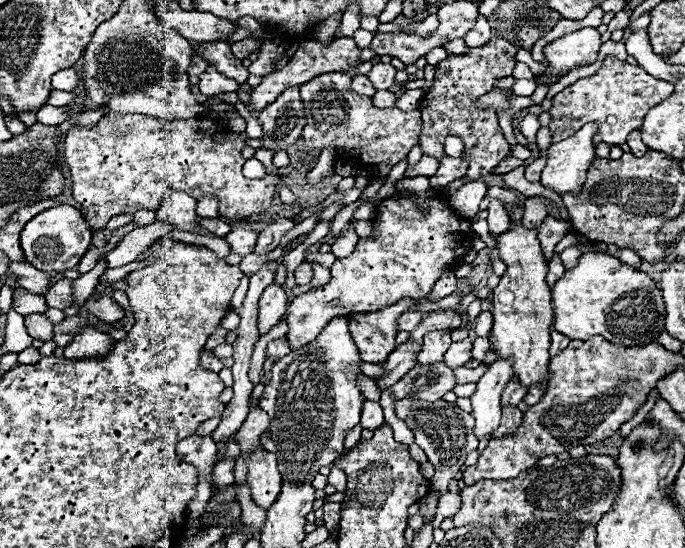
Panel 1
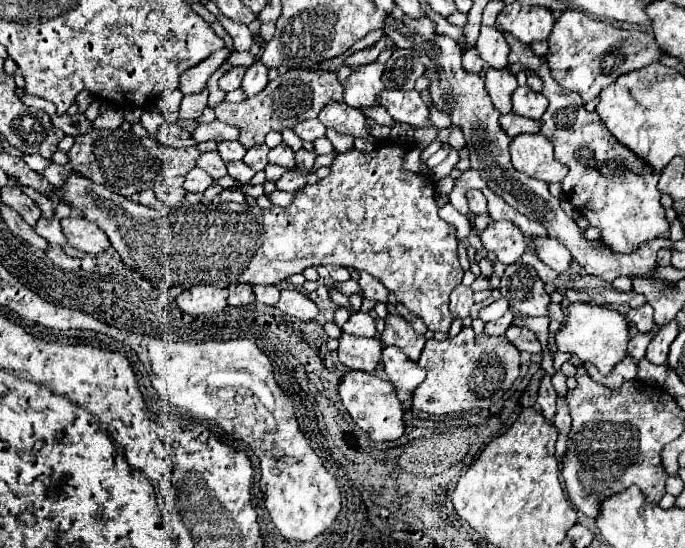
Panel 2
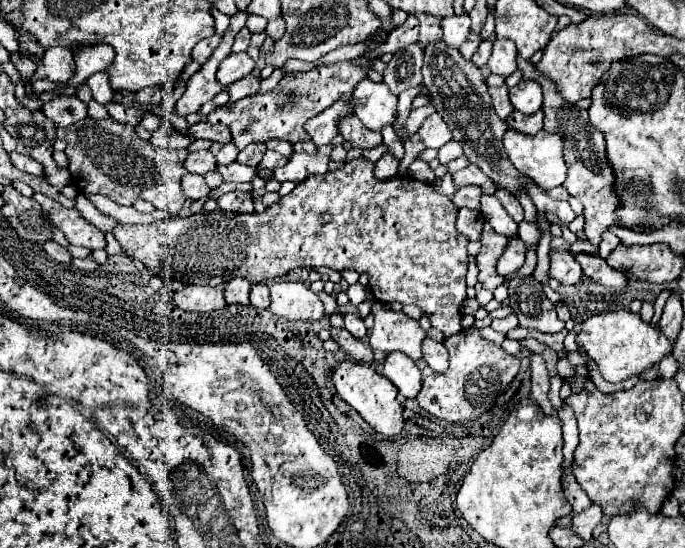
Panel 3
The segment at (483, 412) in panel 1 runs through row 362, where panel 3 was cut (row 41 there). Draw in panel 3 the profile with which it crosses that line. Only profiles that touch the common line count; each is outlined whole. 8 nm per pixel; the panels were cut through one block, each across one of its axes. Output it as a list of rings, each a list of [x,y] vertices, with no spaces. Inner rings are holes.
[[[494,38],[494,48],[488,58],[488,68],[492,74],[500,76],[510,76],[516,72],[516,46],[508,38]]]

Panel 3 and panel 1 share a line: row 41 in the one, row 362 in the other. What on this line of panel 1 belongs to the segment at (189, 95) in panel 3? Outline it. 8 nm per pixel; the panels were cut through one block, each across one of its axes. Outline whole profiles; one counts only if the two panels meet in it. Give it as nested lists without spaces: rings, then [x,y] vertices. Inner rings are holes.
[[[220,344],[220,346],[214,350],[214,356],[216,356],[226,368],[232,368],[234,360],[232,360],[232,346],[230,346],[230,344]]]

